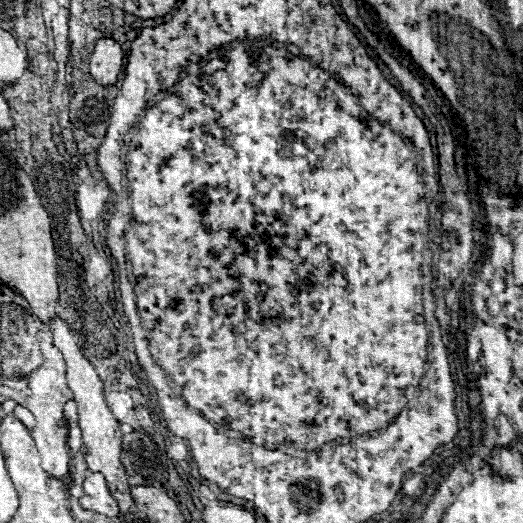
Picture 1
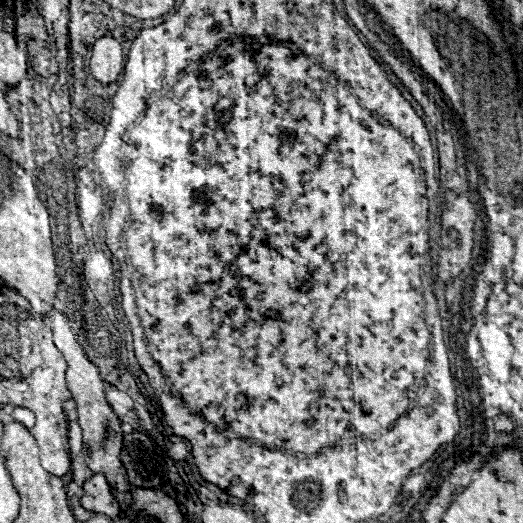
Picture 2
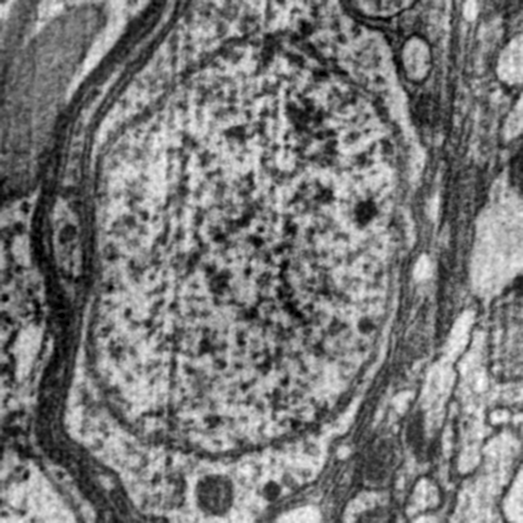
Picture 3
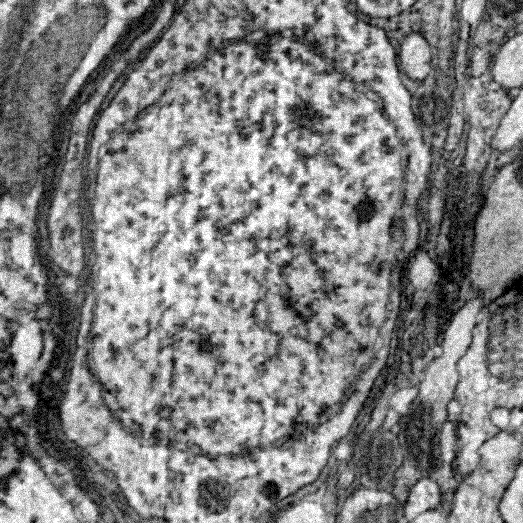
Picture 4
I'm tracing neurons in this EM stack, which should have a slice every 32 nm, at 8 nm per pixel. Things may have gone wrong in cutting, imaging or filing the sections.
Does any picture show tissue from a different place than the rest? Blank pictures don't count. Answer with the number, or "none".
none

